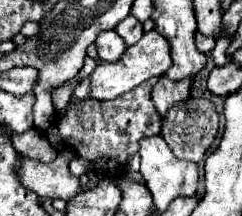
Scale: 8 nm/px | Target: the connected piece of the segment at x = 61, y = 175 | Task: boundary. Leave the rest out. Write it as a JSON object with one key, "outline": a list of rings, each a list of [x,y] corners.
{"outline":[[[63,148],[53,162],[41,164],[19,154],[19,180],[41,198],[69,200],[79,192],[79,178],[69,172],[69,160],[73,156],[71,148]]]}

